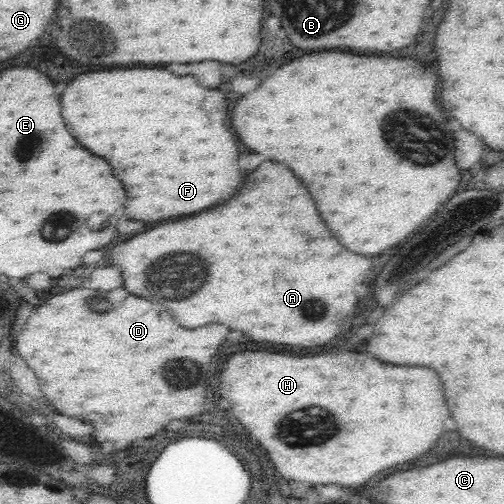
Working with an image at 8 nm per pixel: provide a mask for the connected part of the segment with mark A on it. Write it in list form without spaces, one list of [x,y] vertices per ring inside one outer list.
[[[264,162],[252,174],[270,176],[250,176],[228,202],[132,236],[112,250],[109,262],[122,273],[123,287],[130,294],[166,306],[182,328],[216,322],[230,330],[242,330],[256,342],[302,348],[326,344],[342,332],[342,324],[354,314],[358,298],[352,292],[358,278],[372,268],[372,260],[346,250],[332,236],[314,208],[314,198],[288,168]]]

